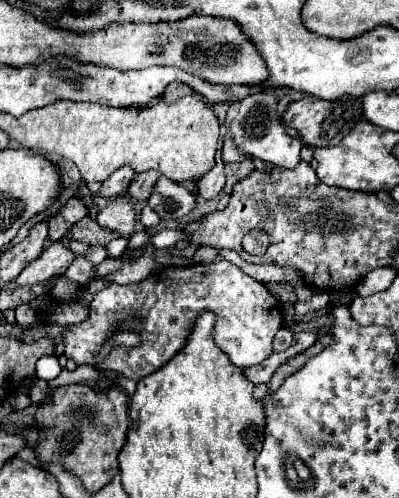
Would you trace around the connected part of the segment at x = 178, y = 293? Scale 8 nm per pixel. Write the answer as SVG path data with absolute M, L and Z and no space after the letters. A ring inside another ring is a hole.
M225 259L207 265L167 267L161 273L155 273L155 277L133 285L111 283L95 295L89 311L89 321L71 325L71 329L63 335L65 355L77 365L87 363L97 369L113 369L135 381L165 365L183 347L191 323L201 311L213 311L217 315L217 325L213 331L215 343L223 349L231 363L241 369L265 361L273 353L271 341L275 333L283 327L283 305L279 299L268 291L265 284L251 279L237 265ZM127 315L143 317L141 345L113 347L109 357L103 363L97 363L93 355L115 335L115 331L119 331L119 323Z

